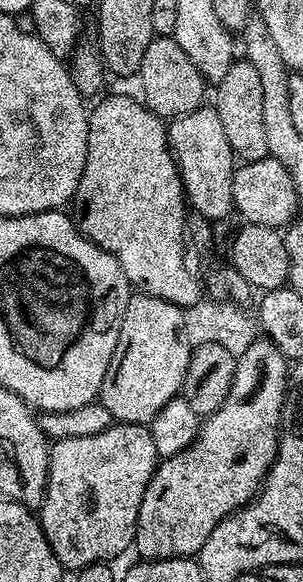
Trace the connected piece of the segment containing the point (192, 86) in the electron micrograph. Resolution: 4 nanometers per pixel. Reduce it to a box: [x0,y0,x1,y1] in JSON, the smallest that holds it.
[139,36,207,118]

